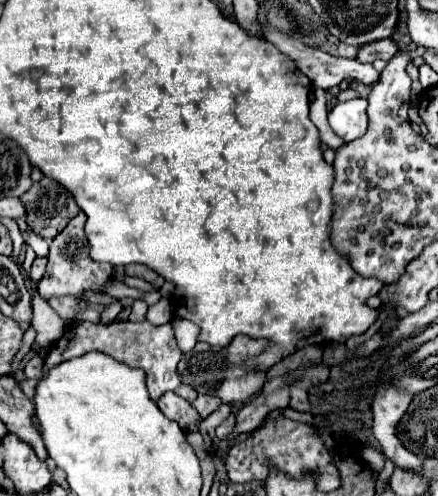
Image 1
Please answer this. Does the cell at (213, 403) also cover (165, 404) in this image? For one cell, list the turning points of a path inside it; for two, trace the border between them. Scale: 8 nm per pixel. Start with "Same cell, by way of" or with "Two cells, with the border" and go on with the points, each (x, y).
Two cells, with the border (192, 404), (193, 408), (195, 408), (195, 410), (197, 410), (197, 412), (199, 412), (199, 414), (204, 419)

